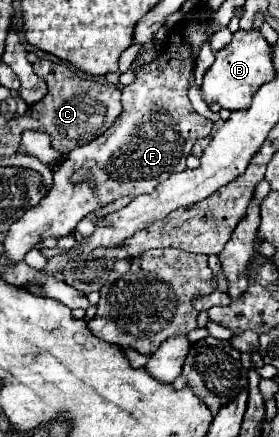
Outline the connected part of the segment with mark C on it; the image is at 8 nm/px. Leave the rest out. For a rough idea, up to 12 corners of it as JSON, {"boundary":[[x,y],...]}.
{"boundary":[[37,60],[45,98],[29,108],[63,154],[121,114],[121,90]]}

